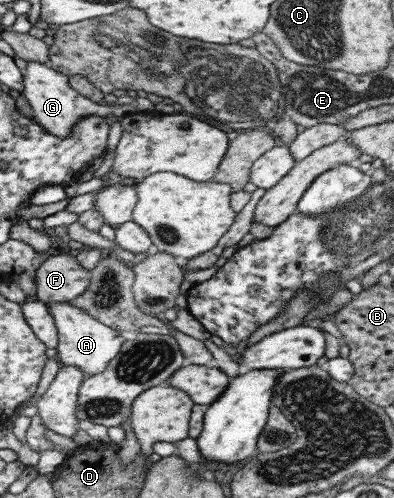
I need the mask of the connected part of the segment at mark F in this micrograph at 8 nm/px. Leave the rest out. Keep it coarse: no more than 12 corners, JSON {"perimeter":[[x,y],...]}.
{"perimeter":[[73,256],[35,269],[37,301],[67,303],[87,289],[89,270]]}

